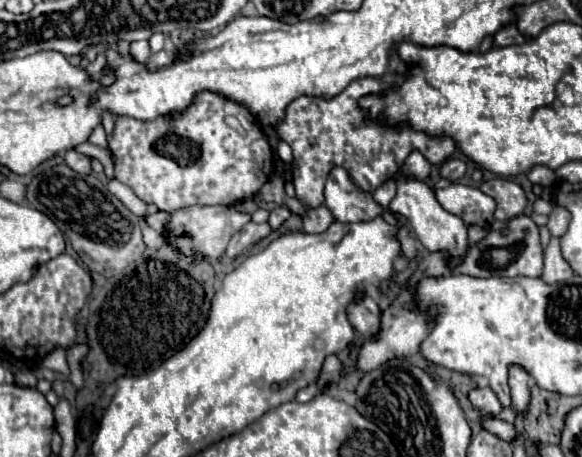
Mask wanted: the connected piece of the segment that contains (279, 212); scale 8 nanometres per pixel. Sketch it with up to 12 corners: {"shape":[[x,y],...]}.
{"shape":[[275,207],[269,217],[271,229],[277,231],[289,217],[287,207]]}

